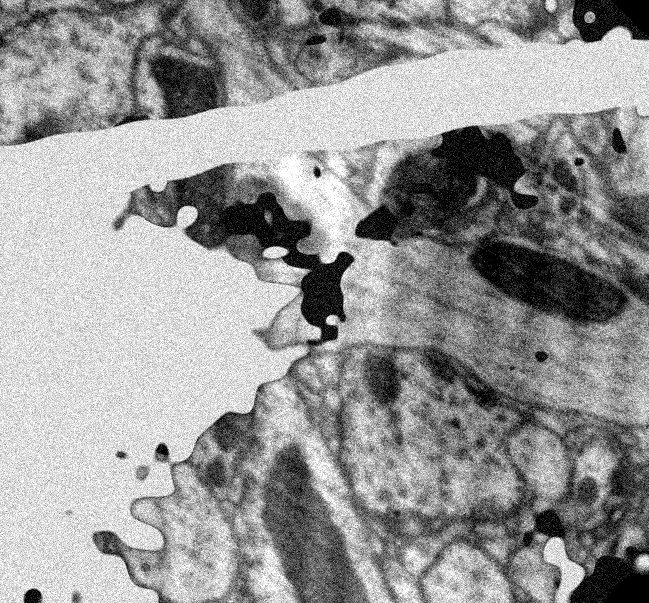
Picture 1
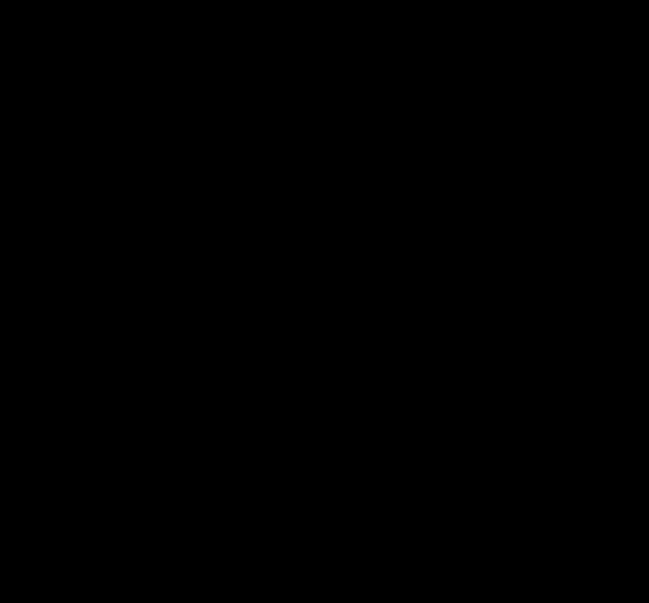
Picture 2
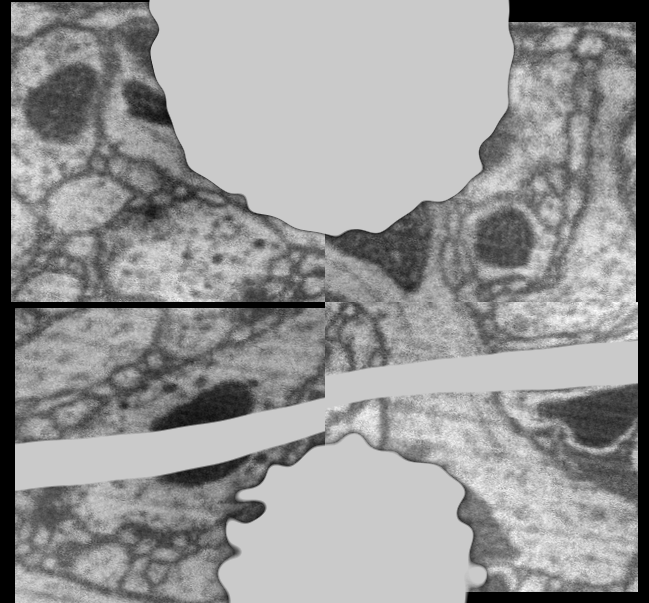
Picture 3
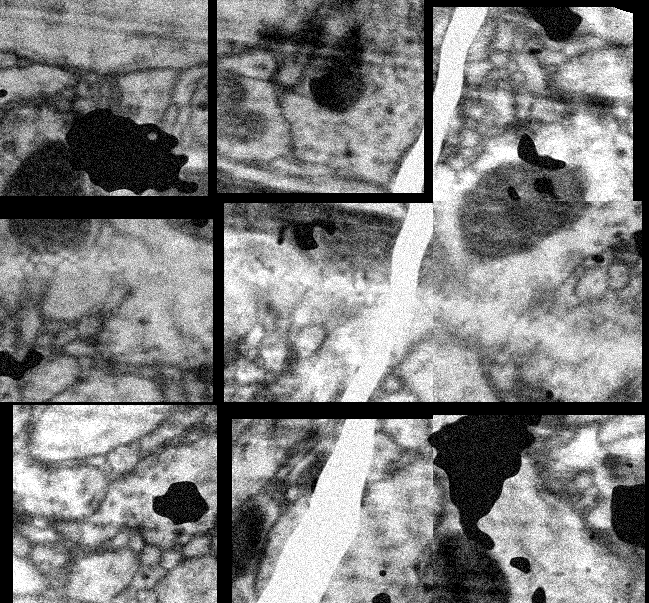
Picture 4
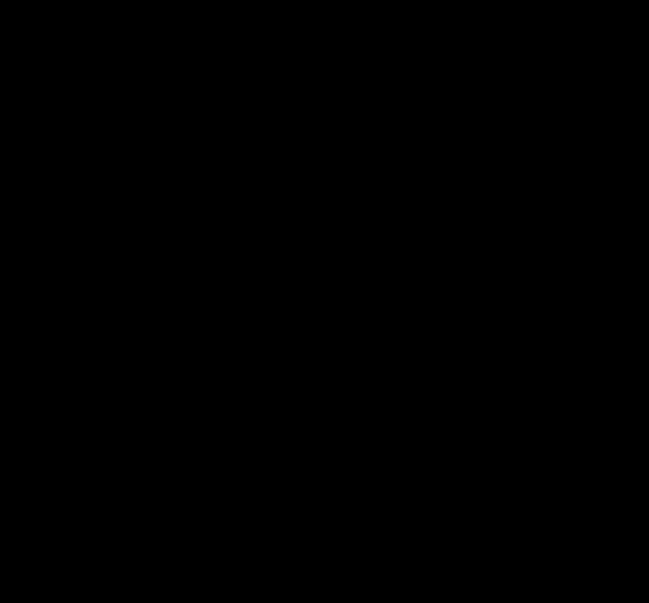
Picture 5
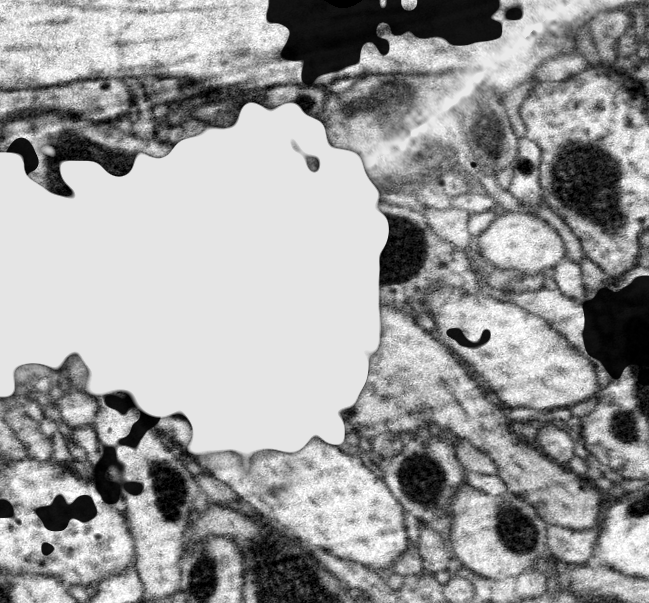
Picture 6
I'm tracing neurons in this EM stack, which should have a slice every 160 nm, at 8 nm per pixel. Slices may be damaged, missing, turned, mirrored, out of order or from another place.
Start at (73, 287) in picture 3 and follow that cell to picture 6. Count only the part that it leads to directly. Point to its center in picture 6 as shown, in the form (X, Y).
(578, 322)

